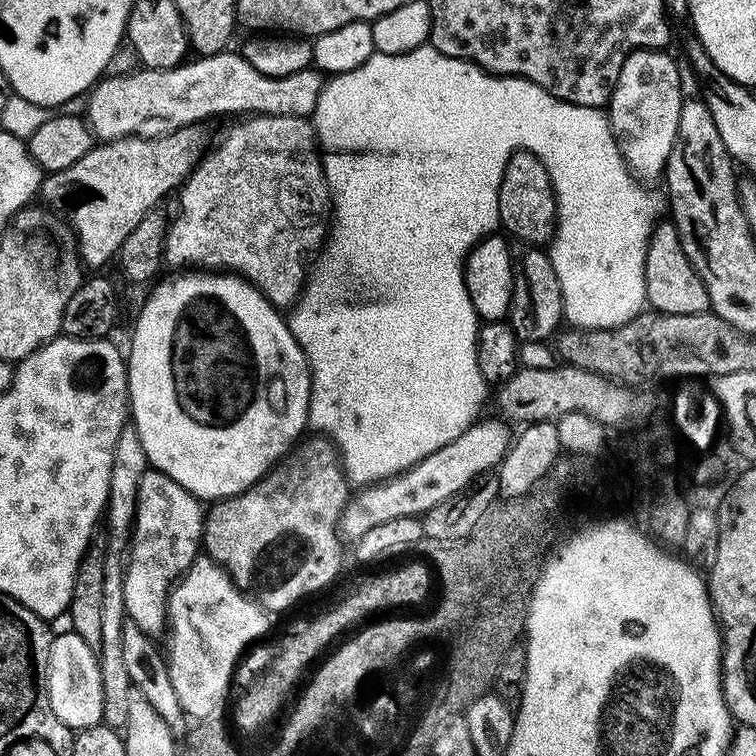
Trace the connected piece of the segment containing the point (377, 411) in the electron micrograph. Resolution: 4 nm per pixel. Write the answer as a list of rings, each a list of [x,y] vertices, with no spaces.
[[[425,46],[406,54],[376,52],[366,62],[362,62],[358,70],[332,76],[316,100],[314,127],[324,161],[324,177],[328,183],[328,192],[332,195],[332,215],[322,255],[311,265],[297,301],[291,305],[292,316],[289,315],[287,321],[288,329],[308,359],[308,370],[312,374],[308,424],[316,427],[317,433],[334,441],[336,451],[340,453],[344,475],[353,485],[379,484],[412,468],[419,460],[434,454],[434,450],[454,442],[458,434],[476,423],[480,406],[490,391],[488,381],[482,378],[482,370],[478,370],[478,317],[466,290],[464,262],[481,240],[500,228],[498,198],[502,174],[508,159],[522,148],[522,144],[511,140],[504,133],[504,128],[509,128],[520,140],[528,136],[528,112],[524,109],[524,96],[516,92],[512,84],[515,83],[511,76],[493,76],[469,60],[450,58],[436,48]]]

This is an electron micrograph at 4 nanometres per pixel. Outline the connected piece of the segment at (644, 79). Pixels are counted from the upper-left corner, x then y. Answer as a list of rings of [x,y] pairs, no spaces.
[[[641,50],[631,52],[618,74],[614,109],[620,115],[620,128],[618,124],[618,139],[621,143],[620,153],[627,160],[629,168],[638,173],[639,179],[644,182],[661,179],[667,156],[671,154],[675,144],[676,131],[678,130],[679,110],[682,93],[679,86],[679,70],[677,61],[668,57],[664,50]]]

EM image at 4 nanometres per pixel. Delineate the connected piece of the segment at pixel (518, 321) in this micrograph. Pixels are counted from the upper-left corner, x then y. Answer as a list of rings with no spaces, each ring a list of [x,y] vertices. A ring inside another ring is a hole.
[[[529,249],[528,253],[523,256],[521,264],[519,261],[513,271],[509,323],[515,330],[517,339],[523,343],[528,343],[530,341],[547,341],[550,337],[553,337],[561,327],[559,324],[560,320],[563,321],[563,318],[564,299],[552,259],[543,249]]]

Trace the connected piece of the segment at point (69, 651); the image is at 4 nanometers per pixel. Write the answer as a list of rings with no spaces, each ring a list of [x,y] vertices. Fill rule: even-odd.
[[[61,631],[53,635],[50,642],[50,654],[48,655],[48,673],[46,674],[46,686],[48,687],[48,697],[50,698],[50,710],[58,714],[58,722],[64,724],[65,729],[81,730],[94,727],[103,721],[103,690],[102,678],[100,674],[100,662],[97,649],[86,646],[82,638],[73,631]]]

